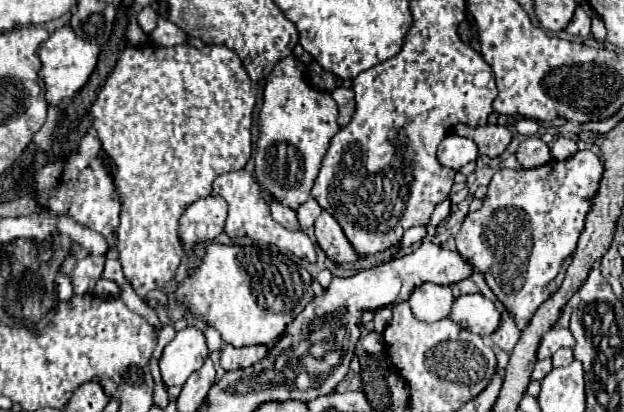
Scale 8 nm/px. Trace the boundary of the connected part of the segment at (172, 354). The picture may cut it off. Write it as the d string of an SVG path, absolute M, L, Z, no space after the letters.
M185 327L175 333L173 341L165 345L159 367L165 385L183 385L207 359L209 349L203 333L197 327Z

